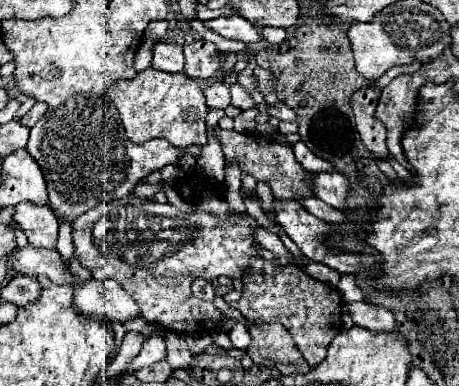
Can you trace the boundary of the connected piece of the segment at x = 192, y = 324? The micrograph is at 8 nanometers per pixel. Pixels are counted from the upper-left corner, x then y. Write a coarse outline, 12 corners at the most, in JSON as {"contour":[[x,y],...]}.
{"contour":[[130,198],[74,220],[74,256],[180,334],[222,312],[190,282],[242,280],[248,214]]}

